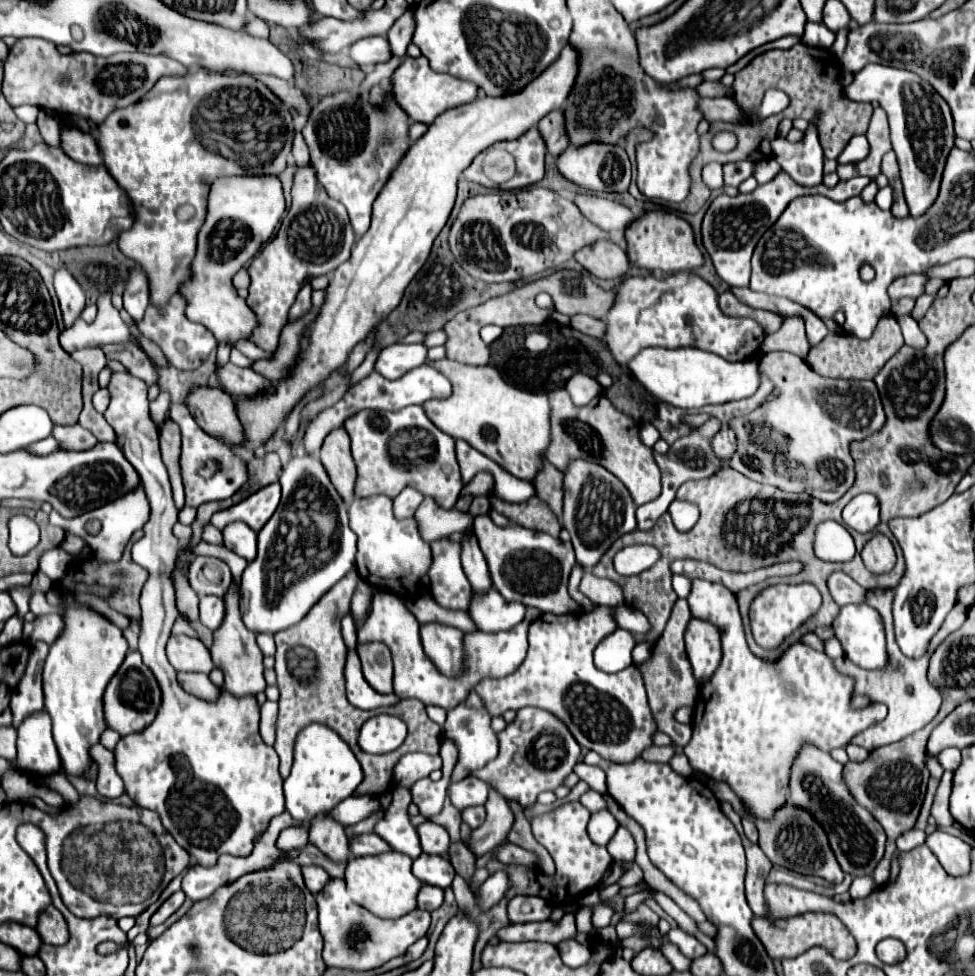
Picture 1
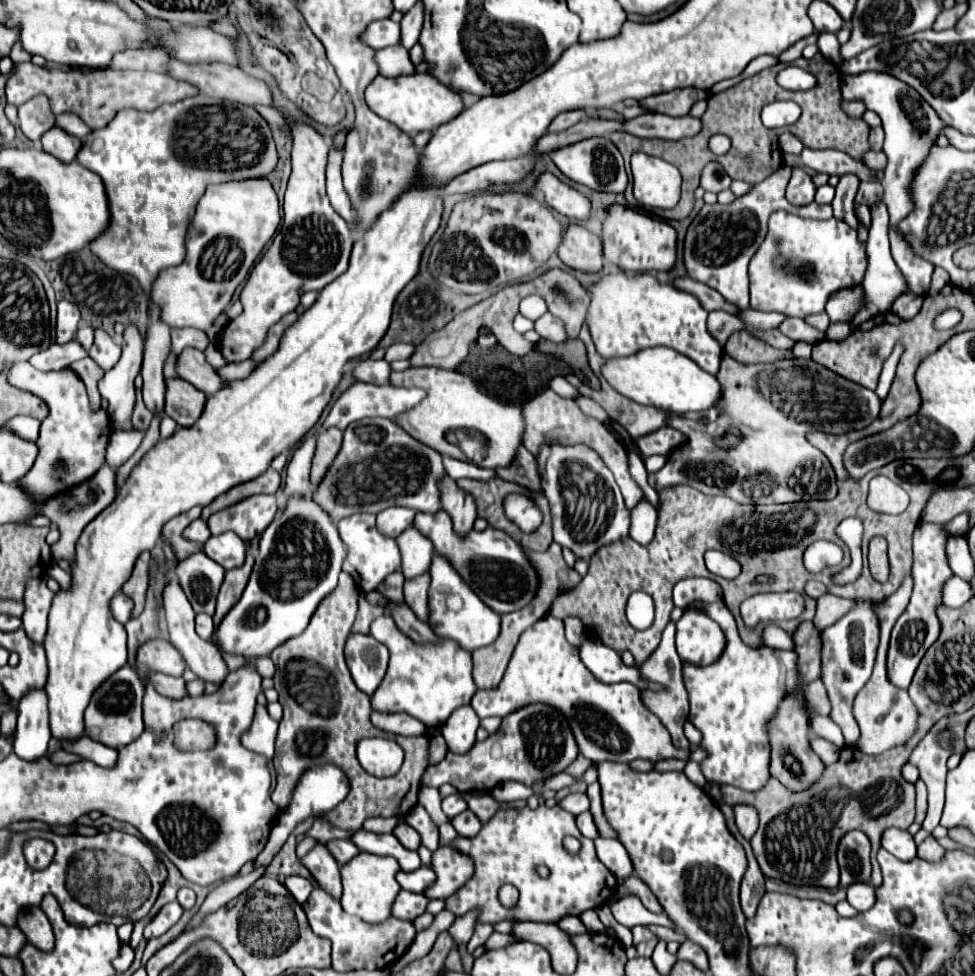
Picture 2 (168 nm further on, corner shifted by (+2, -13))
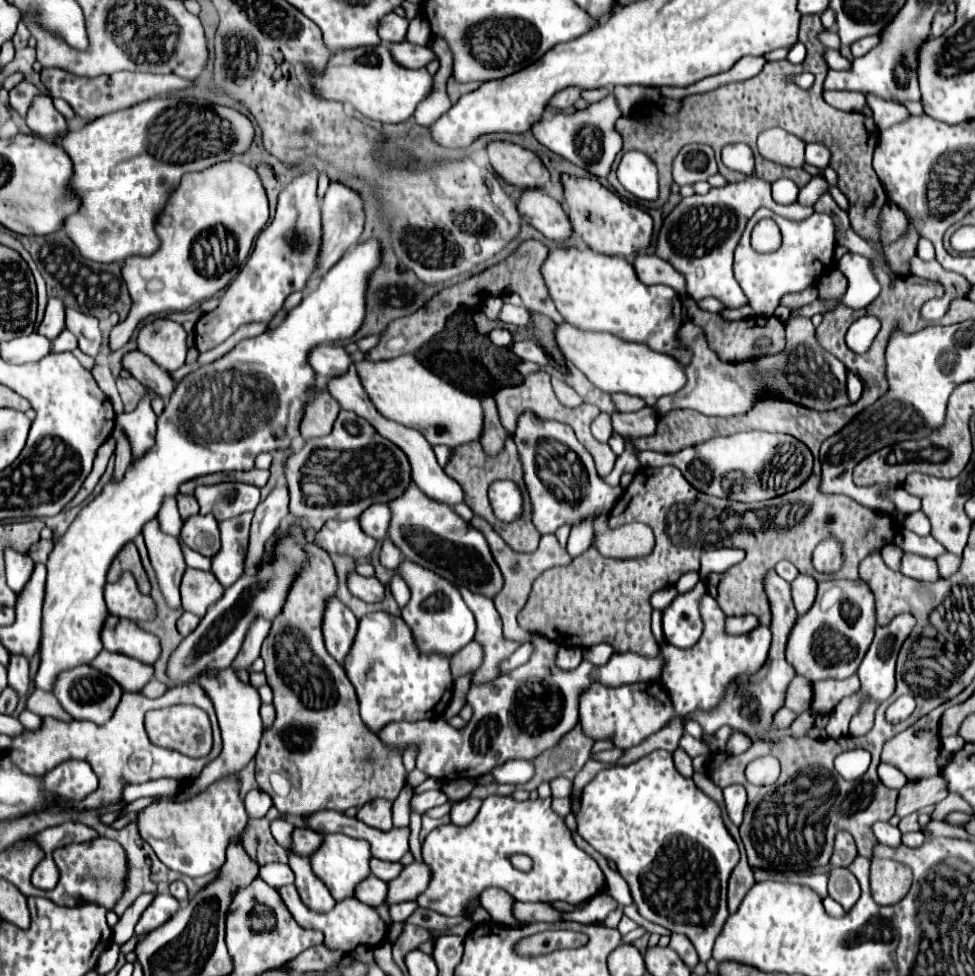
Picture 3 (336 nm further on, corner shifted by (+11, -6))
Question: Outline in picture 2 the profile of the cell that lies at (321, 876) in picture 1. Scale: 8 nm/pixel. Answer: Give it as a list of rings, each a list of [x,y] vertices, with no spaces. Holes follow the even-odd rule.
[[[287,877],[283,881],[283,885],[287,887],[287,891],[295,897],[297,903],[303,903],[307,901],[311,889],[313,889],[313,883],[309,879],[303,879],[303,877]]]

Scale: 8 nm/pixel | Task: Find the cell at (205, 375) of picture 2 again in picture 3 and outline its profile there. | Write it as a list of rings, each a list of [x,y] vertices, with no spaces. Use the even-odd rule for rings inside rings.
[[[156,320],[138,332],[138,350],[164,370],[178,370],[186,362],[186,330],[174,320]]]

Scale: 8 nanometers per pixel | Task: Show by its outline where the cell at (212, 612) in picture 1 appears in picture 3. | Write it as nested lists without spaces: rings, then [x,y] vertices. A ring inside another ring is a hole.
[[[184,612],[184,614],[180,616],[180,620],[178,620],[178,630],[180,630],[180,634],[182,634],[182,636],[188,636],[188,634],[198,626],[198,622],[200,622],[200,618],[198,618],[196,614]]]

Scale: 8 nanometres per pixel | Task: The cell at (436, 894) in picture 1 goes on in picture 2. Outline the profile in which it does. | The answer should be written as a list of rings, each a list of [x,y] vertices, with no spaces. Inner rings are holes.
[[[401,891],[395,897],[395,903],[391,905],[391,915],[397,919],[405,919],[405,921],[413,921],[417,915],[421,915],[425,911],[427,905],[427,897],[419,895],[419,893],[407,893]]]

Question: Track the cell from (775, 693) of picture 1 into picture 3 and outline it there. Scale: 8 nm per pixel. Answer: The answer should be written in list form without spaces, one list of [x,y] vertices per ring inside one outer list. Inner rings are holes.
[[[710,594],[700,600],[700,612],[704,620],[704,634],[696,646],[688,650],[680,650],[674,646],[660,648],[660,654],[664,658],[660,678],[680,718],[686,718],[696,710],[714,710],[724,700],[728,684],[740,676],[756,674],[766,664],[770,650],[770,632],[766,626],[758,626],[746,636],[728,634],[724,628],[726,614]]]

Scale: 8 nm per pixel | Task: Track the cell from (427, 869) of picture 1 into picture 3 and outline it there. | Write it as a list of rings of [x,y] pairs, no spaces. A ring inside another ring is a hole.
[[[372,858],[370,860],[370,868],[372,868],[372,874],[378,876],[380,880],[384,882],[390,882],[394,878],[398,878],[398,874],[402,872],[402,864],[400,862],[384,862],[384,860],[378,860],[378,858]]]

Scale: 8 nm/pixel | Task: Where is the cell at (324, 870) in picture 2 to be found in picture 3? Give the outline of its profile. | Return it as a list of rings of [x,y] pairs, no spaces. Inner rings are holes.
[[[290,852],[290,864],[288,866],[296,874],[294,884],[296,884],[298,894],[306,906],[310,906],[316,912],[326,912],[326,910],[334,908],[336,900],[330,896],[326,884],[312,872],[308,856],[300,856],[300,854]]]

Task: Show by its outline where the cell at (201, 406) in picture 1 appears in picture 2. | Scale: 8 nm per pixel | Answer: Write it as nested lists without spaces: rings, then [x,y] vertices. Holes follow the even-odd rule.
[[[181,377],[165,379],[165,387],[165,413],[173,417],[181,427],[193,425],[203,411],[203,401],[207,399],[205,393]]]

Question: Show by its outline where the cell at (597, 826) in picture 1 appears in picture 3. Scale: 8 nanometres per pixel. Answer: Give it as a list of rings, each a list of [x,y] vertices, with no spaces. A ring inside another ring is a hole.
[[[554,798],[552,800],[552,808],[554,808],[554,812],[558,814],[558,816],[562,816],[562,818],[566,818],[572,810],[570,810],[570,798]]]

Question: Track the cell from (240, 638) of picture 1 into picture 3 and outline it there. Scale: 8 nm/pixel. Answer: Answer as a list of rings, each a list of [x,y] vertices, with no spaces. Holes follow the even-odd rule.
[[[252,512],[220,522],[222,548],[212,558],[212,572],[224,588],[232,586],[238,580],[238,576],[244,572],[246,544],[250,538],[250,522],[252,522]]]

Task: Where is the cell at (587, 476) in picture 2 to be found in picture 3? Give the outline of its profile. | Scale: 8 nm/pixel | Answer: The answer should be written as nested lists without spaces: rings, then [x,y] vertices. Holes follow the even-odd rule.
[[[524,412],[518,418],[514,442],[522,458],[524,482],[532,500],[532,522],[540,534],[554,534],[560,526],[576,526],[586,518],[608,516],[624,492],[622,486],[610,490],[610,486],[596,474],[590,452],[578,442],[568,424],[540,420],[532,412]]]

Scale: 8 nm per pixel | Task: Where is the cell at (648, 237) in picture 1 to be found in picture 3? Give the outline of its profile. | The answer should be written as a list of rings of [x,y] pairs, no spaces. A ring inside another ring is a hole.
[[[564,174],[562,184],[564,184],[566,202],[570,206],[570,220],[572,220],[574,232],[582,236],[582,240],[594,252],[628,258],[650,246],[652,232],[654,232],[654,220],[650,218],[650,214],[622,202],[614,192],[604,188],[598,180],[574,178]]]

